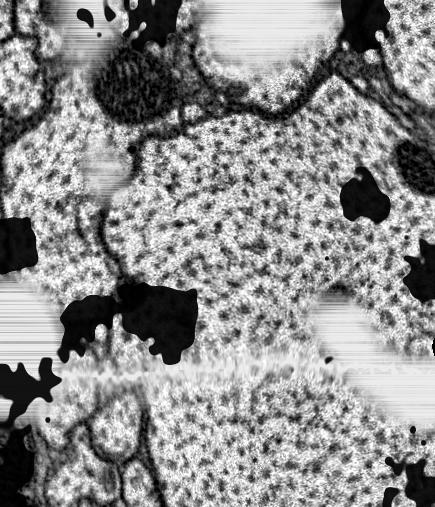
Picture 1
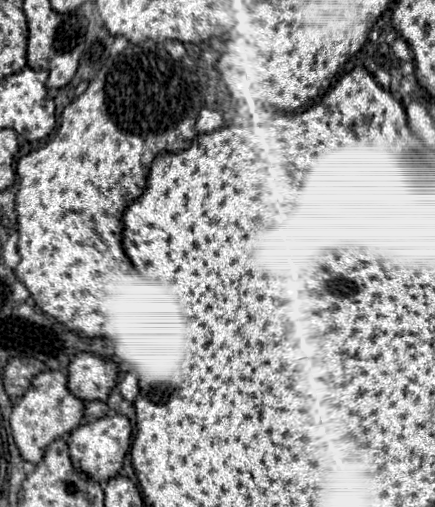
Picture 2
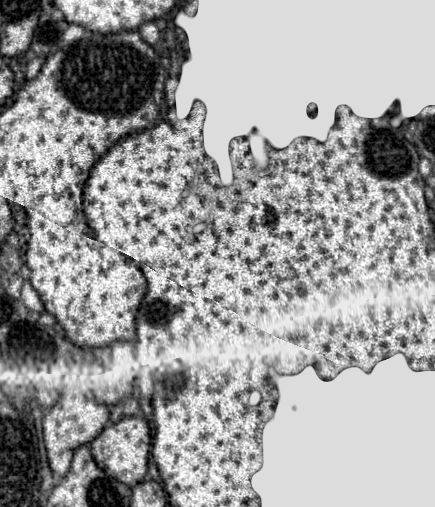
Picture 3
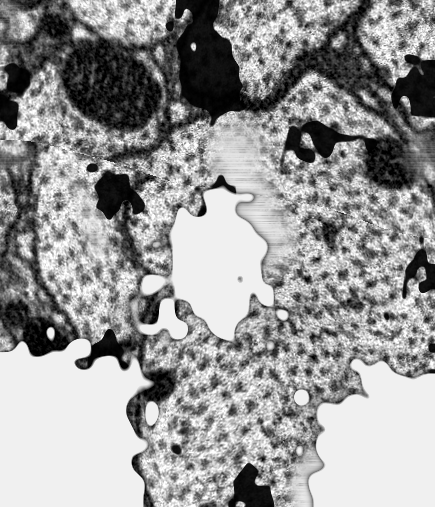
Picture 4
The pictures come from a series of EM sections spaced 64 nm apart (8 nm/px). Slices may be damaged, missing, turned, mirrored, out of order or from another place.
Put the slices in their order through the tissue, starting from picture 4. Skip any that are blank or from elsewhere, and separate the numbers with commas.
4, 3, 2, 1

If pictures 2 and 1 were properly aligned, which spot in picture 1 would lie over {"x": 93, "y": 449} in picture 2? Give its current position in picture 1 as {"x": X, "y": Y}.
{"x": 110, "y": 434}

